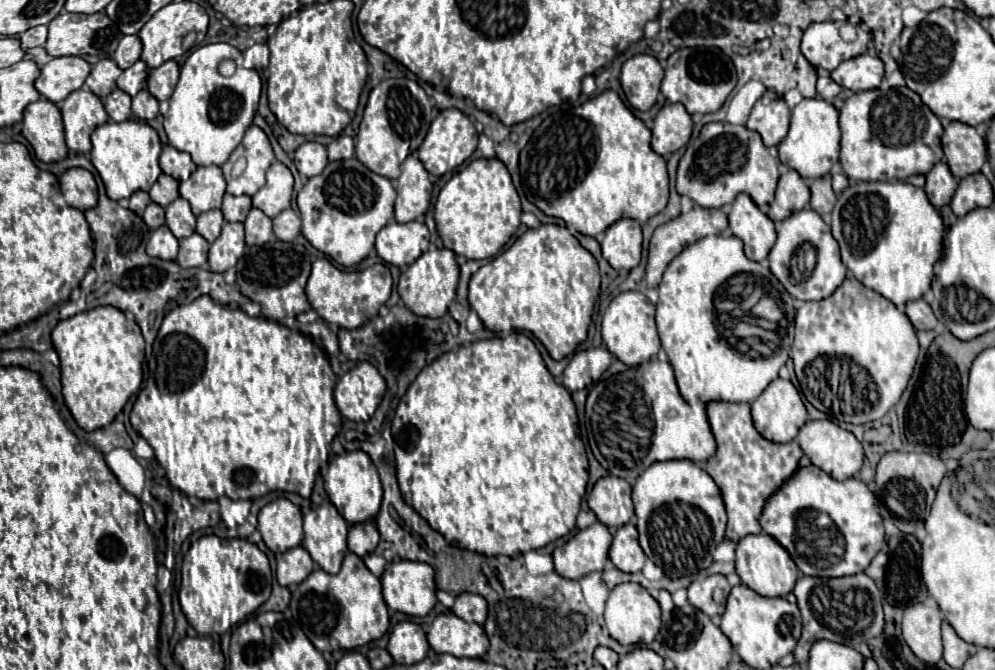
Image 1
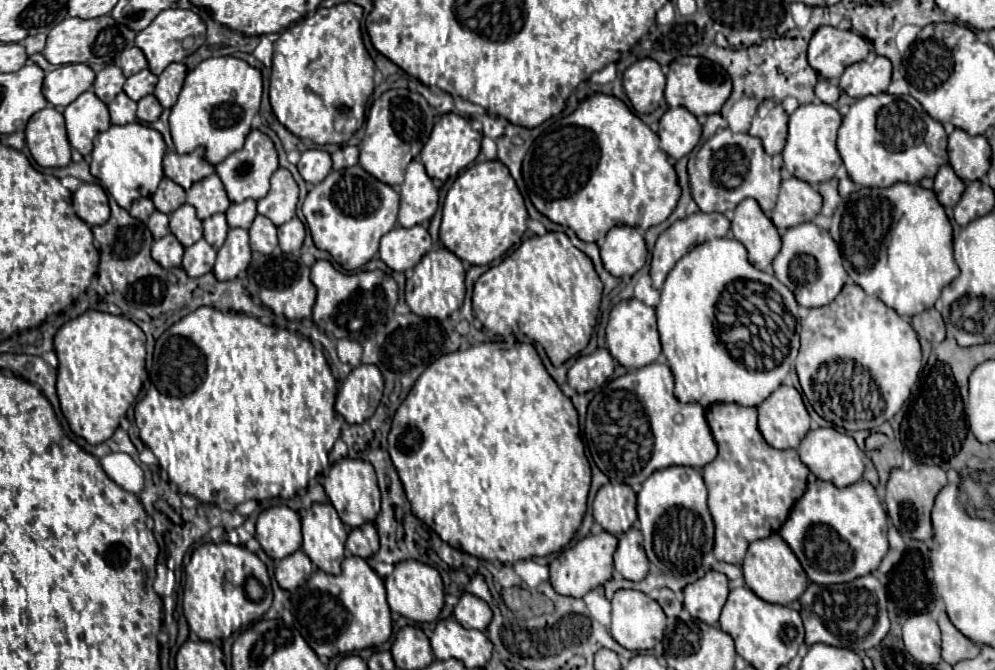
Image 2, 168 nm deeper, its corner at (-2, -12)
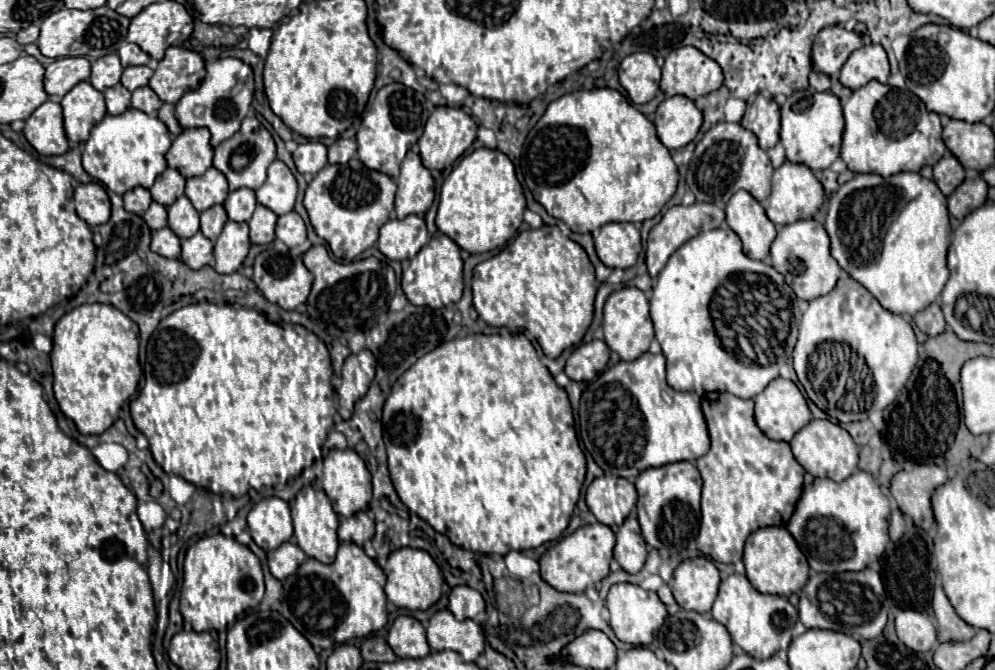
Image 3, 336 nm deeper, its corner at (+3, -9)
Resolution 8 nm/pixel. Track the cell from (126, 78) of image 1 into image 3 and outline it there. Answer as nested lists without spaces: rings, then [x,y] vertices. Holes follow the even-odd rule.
[[[140,65],[140,67],[126,67],[124,73],[122,73],[122,79],[120,83],[128,89],[128,91],[134,91],[138,87],[144,87],[148,85],[150,77],[152,77],[152,69],[148,65]]]

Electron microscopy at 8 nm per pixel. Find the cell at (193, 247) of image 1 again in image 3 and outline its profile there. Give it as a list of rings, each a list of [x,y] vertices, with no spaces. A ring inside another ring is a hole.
[[[198,231],[194,237],[182,239],[180,259],[184,259],[184,263],[188,263],[188,267],[192,267],[192,269],[200,269],[214,261],[212,247],[214,247],[214,243],[208,237],[204,237],[202,231]]]

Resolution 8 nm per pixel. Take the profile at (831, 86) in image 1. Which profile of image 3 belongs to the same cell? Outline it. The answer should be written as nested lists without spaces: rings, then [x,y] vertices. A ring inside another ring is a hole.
[[[812,71],[810,73],[810,85],[816,91],[828,91],[830,89],[830,79],[828,79],[828,75],[824,75],[820,71]]]

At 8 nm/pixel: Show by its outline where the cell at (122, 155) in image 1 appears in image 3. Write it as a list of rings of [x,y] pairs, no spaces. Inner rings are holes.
[[[130,107],[120,115],[106,115],[92,127],[90,139],[84,143],[82,163],[90,177],[100,181],[106,189],[124,195],[138,185],[146,189],[152,187],[154,179],[168,167],[166,153],[170,145],[170,131],[158,117]]]

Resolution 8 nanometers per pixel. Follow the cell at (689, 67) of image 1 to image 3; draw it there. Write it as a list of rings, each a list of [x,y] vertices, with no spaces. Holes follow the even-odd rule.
[[[680,47],[668,53],[662,65],[660,89],[666,95],[684,95],[696,101],[720,87],[720,65],[696,47]]]

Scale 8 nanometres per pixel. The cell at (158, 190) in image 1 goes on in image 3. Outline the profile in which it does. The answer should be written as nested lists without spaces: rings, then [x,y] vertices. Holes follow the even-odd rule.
[[[166,169],[160,177],[156,177],[150,187],[152,199],[164,207],[170,207],[180,195],[184,195],[184,177],[178,169]]]

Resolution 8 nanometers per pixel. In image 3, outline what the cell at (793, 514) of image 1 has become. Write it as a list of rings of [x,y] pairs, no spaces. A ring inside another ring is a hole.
[[[858,469],[842,483],[836,483],[832,479],[814,479],[814,483],[804,489],[800,503],[796,505],[796,511],[794,511],[792,519],[788,521],[786,529],[796,539],[798,547],[804,551],[804,555],[814,571],[836,573],[836,571],[862,571],[872,561],[878,561],[890,541],[888,523],[890,523],[888,495],[882,493],[880,485],[874,481],[874,477],[870,473]]]

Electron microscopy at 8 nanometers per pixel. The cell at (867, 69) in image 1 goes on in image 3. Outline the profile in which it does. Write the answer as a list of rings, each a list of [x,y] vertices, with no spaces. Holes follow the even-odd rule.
[[[872,43],[856,49],[848,57],[848,61],[840,71],[840,83],[850,89],[858,89],[864,87],[864,83],[868,81],[886,83],[888,75],[890,75],[890,65],[886,51],[882,45]]]

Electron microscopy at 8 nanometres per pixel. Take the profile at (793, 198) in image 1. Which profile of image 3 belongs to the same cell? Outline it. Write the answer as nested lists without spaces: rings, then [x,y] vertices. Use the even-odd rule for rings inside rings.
[[[784,161],[772,177],[772,193],[770,197],[764,201],[764,209],[766,215],[772,223],[776,225],[786,225],[786,223],[794,223],[798,219],[810,219],[816,215],[818,207],[824,203],[826,193],[822,183],[816,179],[816,175],[812,173],[810,167],[802,165],[802,163],[792,163],[792,161]]]

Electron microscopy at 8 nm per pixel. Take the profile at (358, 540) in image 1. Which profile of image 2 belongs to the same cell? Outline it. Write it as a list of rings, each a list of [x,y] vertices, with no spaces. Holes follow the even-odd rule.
[[[361,526],[357,530],[351,530],[349,538],[347,538],[347,550],[353,554],[353,556],[359,556],[359,558],[371,558],[377,550],[377,534],[375,534],[375,528],[371,526]]]

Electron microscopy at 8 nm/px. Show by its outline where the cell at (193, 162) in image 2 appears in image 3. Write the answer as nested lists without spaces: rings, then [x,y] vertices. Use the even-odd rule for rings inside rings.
[[[190,127],[172,141],[166,159],[168,165],[176,167],[184,177],[196,177],[212,165],[212,153],[210,131],[206,127]]]

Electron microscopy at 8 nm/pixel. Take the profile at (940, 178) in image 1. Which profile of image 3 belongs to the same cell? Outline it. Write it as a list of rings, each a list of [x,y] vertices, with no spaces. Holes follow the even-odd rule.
[[[952,153],[946,155],[948,157],[942,157],[934,165],[934,181],[940,187],[940,191],[948,197],[964,181],[964,167]]]

